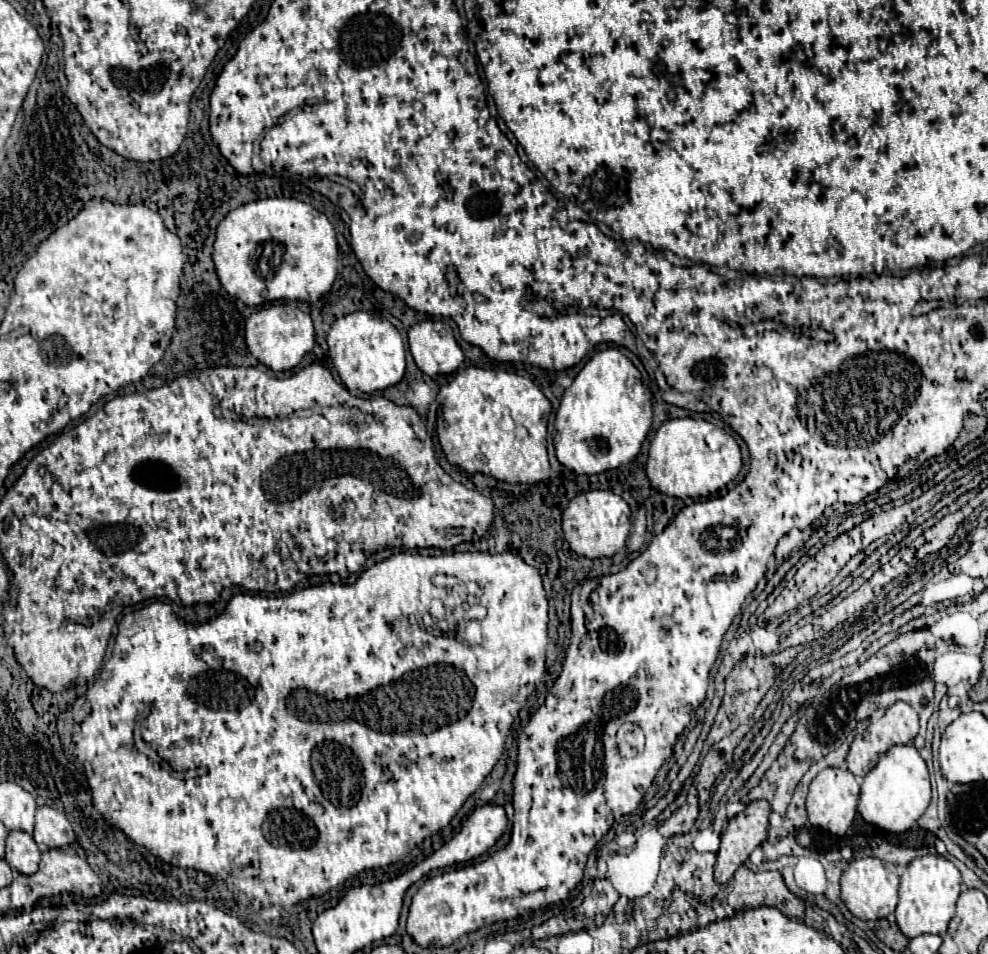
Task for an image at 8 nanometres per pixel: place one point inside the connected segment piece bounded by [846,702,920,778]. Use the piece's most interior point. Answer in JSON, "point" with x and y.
{"point":[899,725]}

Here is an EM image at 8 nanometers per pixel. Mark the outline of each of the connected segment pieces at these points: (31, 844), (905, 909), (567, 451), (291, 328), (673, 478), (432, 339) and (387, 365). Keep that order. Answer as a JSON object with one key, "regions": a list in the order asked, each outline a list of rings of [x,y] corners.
{"regions":[[[[12,830],[6,842],[6,862],[20,874],[34,874],[40,862],[40,850],[34,838],[22,830]]],[[[922,856],[914,858],[908,866],[906,872],[900,876],[900,900],[894,910],[896,924],[900,932],[906,938],[914,938],[920,934],[944,934],[948,928],[950,918],[956,912],[956,900],[960,894],[960,872],[958,868],[948,860],[940,856]]],[[[608,348],[602,352],[596,352],[584,368],[578,372],[574,378],[572,386],[564,392],[560,400],[560,408],[556,412],[556,458],[560,464],[564,464],[568,470],[576,474],[600,474],[612,468],[618,468],[620,464],[632,462],[638,452],[642,442],[648,436],[652,424],[652,402],[650,402],[650,392],[642,384],[638,368],[630,362],[628,356],[624,356],[618,348]]],[[[270,304],[246,320],[246,346],[256,356],[262,364],[272,368],[274,372],[278,370],[290,370],[300,364],[302,356],[312,350],[314,346],[314,328],[312,320],[308,314],[304,314],[296,306],[288,304]]],[[[682,418],[666,420],[650,442],[646,476],[654,490],[676,498],[700,498],[722,490],[742,468],[736,440],[722,428],[706,420]]],[[[422,320],[408,330],[408,346],[416,366],[428,374],[450,374],[464,363],[454,332],[444,322]]],[[[352,312],[338,318],[328,332],[328,348],[334,368],[344,386],[353,392],[376,392],[402,380],[406,368],[406,350],[400,332],[386,320],[374,318],[370,312]]]]}

